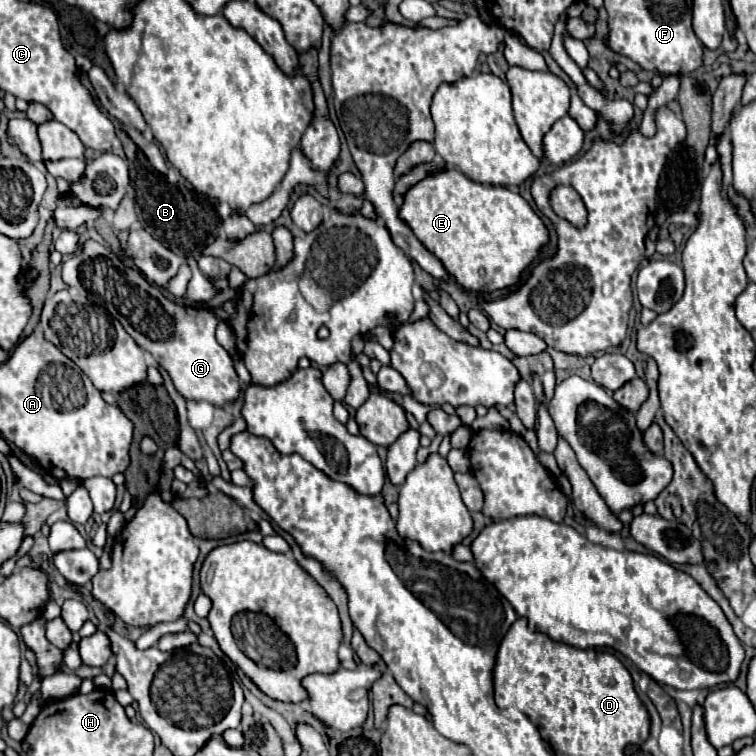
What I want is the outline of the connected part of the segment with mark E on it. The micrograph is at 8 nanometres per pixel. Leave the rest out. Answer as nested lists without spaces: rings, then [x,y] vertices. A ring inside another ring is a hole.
[[[449,167],[427,175],[403,195],[399,219],[409,225],[463,289],[475,293],[491,293],[513,285],[547,241],[543,221],[519,193],[475,183]]]

